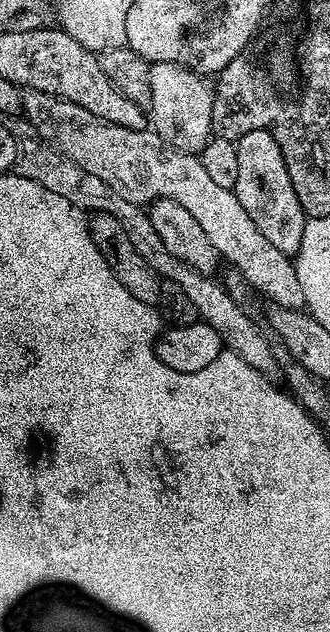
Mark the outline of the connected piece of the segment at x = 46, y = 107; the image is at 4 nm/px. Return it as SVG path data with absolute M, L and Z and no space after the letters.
M25 90L23 97L22 115L28 120L28 124L46 142L59 149L66 157L70 157L70 161L82 165L82 169L86 169L86 173L94 173L94 177L106 181L106 185L110 185L110 189L114 189L114 193L118 193L118 197L126 197L126 201L137 205L147 205L154 202L155 199L178 201L178 205L183 205L198 221L198 225L202 225L206 237L210 237L210 245L214 245L221 260L240 271L257 296L265 295L269 299L267 301L269 304L278 307L297 309L304 307L302 285L298 285L295 262L285 251L274 249L274 245L270 245L270 241L266 241L266 237L262 237L258 225L254 225L254 221L250 221L250 213L246 213L246 209L242 209L242 201L238 201L235 190L222 189L222 185L213 181L207 175L206 169L202 169L197 156L188 155L184 151L165 149L161 144L160 136L151 129L139 131L138 129L122 129L122 125L110 125L104 119L94 117L94 113L90 113L90 109L82 109L82 105L74 105L74 101L66 101L54 93Z

